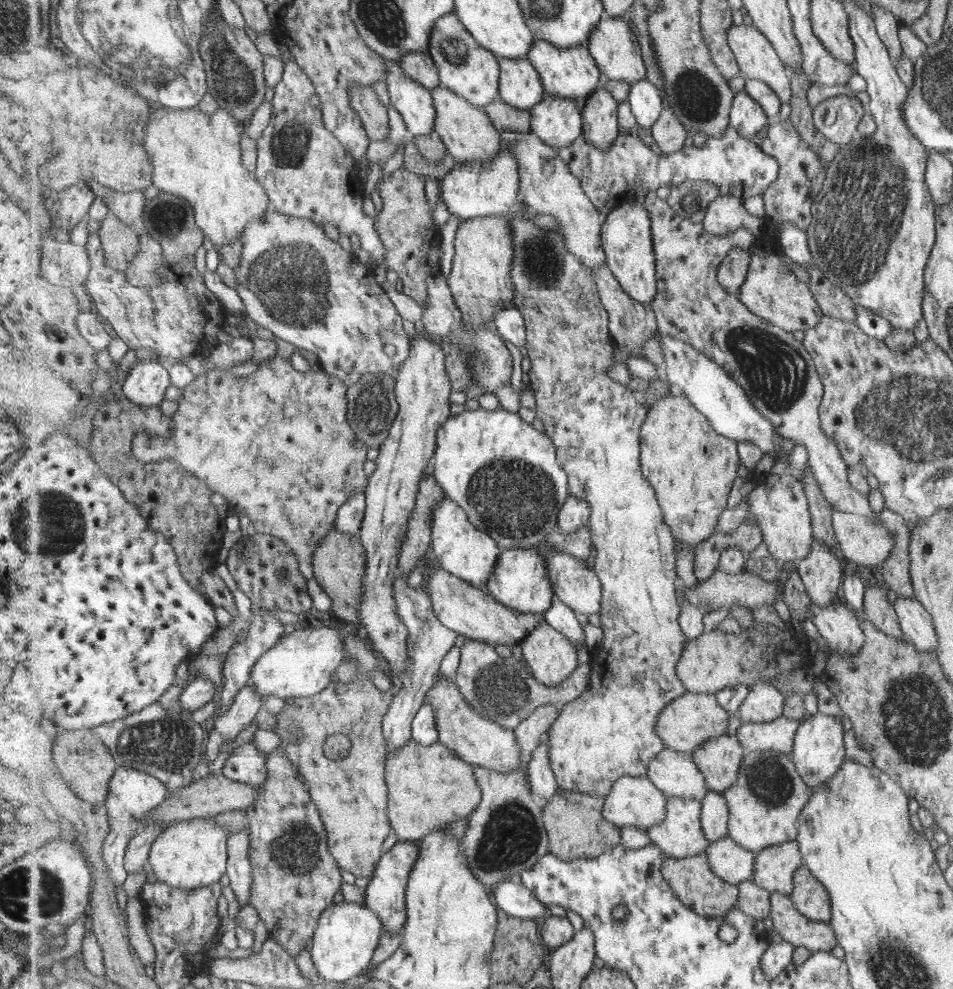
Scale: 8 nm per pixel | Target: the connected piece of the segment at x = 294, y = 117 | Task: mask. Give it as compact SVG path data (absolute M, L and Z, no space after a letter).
M295 60L285 63L283 78L276 86L271 101L273 103L271 122L259 137L256 177L268 191L273 210L293 217L311 219L325 228L332 224L344 235L357 235L362 248L374 258L374 267L387 270L383 265L387 248L379 240L379 232L375 231L374 217L367 216L363 212L363 183L360 171L357 169L358 160L348 152L333 131L325 126L323 105L312 78L309 78Z

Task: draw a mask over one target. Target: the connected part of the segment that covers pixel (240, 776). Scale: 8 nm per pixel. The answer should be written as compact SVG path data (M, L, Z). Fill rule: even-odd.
M252 742L234 750L220 774L234 782L260 788L268 778L267 757L263 757Z

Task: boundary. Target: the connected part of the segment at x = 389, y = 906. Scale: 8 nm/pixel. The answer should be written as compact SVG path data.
M400 840L384 853L377 864L376 872L366 888L366 905L372 908L384 922L384 934L399 933L404 930L408 921L408 887L411 881L413 866L421 854L419 841Z

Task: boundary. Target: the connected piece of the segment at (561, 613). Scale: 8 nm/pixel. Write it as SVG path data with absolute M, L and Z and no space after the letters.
M555 595L555 598L553 598L553 606L543 615L551 626L563 632L578 649L585 642L585 630L579 624L575 613L568 604L565 604L565 602Z

